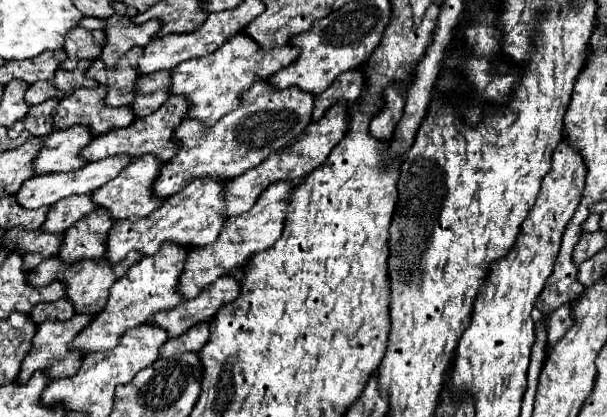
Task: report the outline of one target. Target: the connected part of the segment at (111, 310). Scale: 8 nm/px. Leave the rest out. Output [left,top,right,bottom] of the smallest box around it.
[70,243,190,355]

